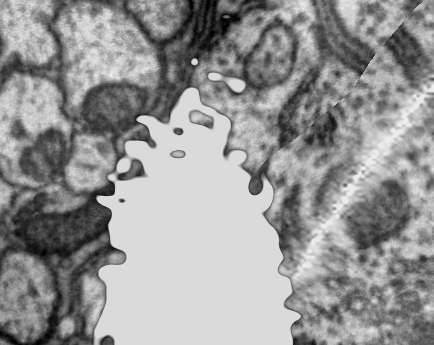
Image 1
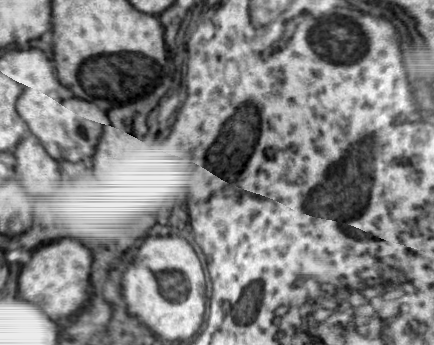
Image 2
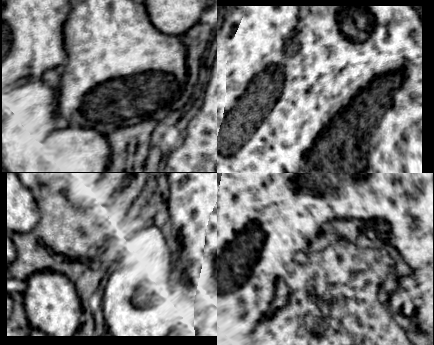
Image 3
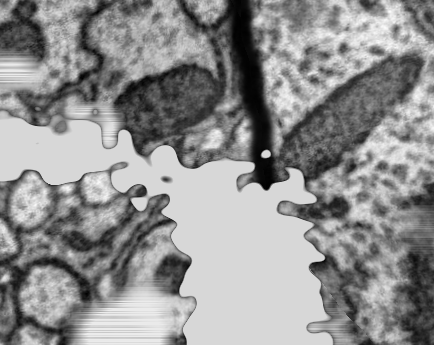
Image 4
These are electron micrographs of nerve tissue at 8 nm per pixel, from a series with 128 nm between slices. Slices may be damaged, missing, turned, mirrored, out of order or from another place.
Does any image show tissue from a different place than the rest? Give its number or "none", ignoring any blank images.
none

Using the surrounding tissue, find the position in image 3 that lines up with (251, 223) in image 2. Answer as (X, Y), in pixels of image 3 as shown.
(231, 184)

